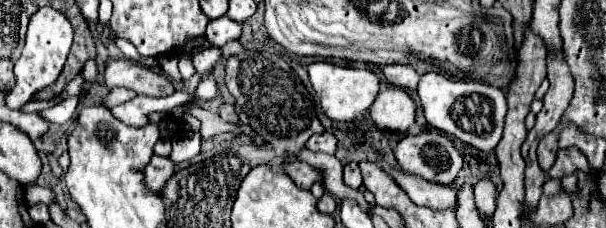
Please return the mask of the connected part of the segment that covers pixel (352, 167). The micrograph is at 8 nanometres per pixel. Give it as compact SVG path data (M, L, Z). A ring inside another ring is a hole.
M350 162L344 166L344 184L350 188L360 188L362 186L362 174L356 162Z

